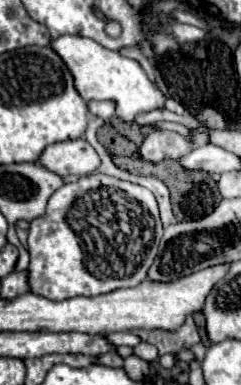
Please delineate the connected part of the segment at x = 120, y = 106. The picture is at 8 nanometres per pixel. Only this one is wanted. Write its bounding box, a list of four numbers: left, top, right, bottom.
[53,36,165,122]

